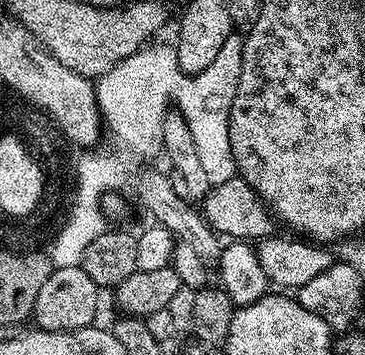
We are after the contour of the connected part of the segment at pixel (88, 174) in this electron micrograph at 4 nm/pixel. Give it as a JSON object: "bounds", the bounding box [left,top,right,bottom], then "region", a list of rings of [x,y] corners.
{"bounds":[55,45,187,268],"region":[[[157,45],[140,49],[94,81],[97,100],[103,104],[102,113],[105,114],[110,129],[118,133],[121,144],[115,144],[117,154],[113,160],[91,156],[83,160],[80,203],[87,207],[74,215],[73,223],[63,232],[58,247],[55,247],[57,268],[81,264],[86,246],[102,234],[100,217],[93,210],[96,196],[101,194],[101,190],[107,190],[111,186],[124,189],[128,185],[130,174],[145,160],[151,159],[155,152],[158,153],[163,139],[162,118],[172,105],[178,106],[183,101],[183,92],[187,92],[187,73],[179,71],[174,45]]]}

